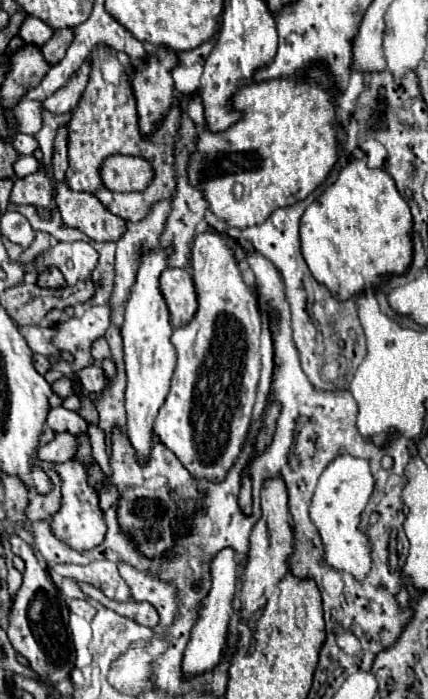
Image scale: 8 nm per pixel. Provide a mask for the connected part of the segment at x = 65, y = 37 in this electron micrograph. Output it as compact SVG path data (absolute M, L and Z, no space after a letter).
M65 27L65 29L59 29L57 33L53 33L53 37L41 47L45 59L53 65L57 61L61 61L65 57L65 51L69 47L69 43L73 41L73 29Z

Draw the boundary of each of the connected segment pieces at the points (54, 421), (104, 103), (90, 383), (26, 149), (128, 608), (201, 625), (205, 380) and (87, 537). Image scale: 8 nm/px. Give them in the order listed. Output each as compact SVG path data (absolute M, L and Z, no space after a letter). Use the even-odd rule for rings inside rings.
M65 407L49 409L47 425L49 425L55 433L67 431L67 433L71 433L71 435L75 435L75 437L87 433L87 427L89 427L89 423L87 423L83 417L79 417L75 411L67 411Z
M98 45L91 54L91 77L89 83L81 95L81 101L77 109L73 111L71 117L71 127L69 127L69 167L65 173L65 183L71 191L95 191L99 201L115 215L137 223L147 217L151 207L159 203L161 199L169 199L173 195L173 187L177 187L175 179L175 139L177 131L181 127L181 109L175 105L159 129L145 139L139 133L137 125L137 109L135 109L135 97L129 87L127 77L119 85L109 85L101 70L101 60L106 54L111 54L112 49ZM109 155L135 155L143 157L151 163L153 167L153 181L147 185L147 189L137 191L137 193L113 193L103 187L99 179L99 167L105 157Z
M91 363L89 367L83 367L81 371L77 371L77 377L87 393L99 393L105 387L103 369L97 363Z
M17 133L15 137L13 137L13 147L15 147L15 151L17 153L23 153L23 155L31 155L39 145L37 145L37 141L35 141L35 137L31 137L31 135L25 135L25 133Z
M107 599L105 605L111 607L111 609L115 609L117 613L121 613L123 617L133 619L139 625L155 627L159 623L159 615L157 615L155 607L149 605L149 603L139 603L139 601L133 601L133 599L129 599L127 603L115 603L115 601Z
M231 549L219 551L217 557L211 561L211 577L213 577L211 591L203 601L201 617L199 617L197 625L193 627L189 645L185 649L185 657L183 657L185 675L201 675L201 673L213 669L221 659L221 651L223 651L223 645L227 639L229 619L233 615L231 601L233 601L233 595L237 589L237 561L235 561L235 553Z
M207 227L207 231L201 231L195 237L191 251L191 269L199 309L191 323L175 329L171 335L171 343L177 349L177 367L171 379L169 395L159 409L153 431L159 435L163 445L177 455L177 459L193 477L221 481L241 453L241 445L245 443L251 425L251 411L255 405L261 369L261 315L257 305L257 293L245 283L243 271L239 269L239 261L231 247L231 237L225 229Z
M71 459L71 461L65 461L65 463L57 463L55 469L57 469L57 473L61 475L61 481L63 481L63 485L61 485L63 505L61 505L61 511L51 519L53 533L77 551L97 547L103 541L107 527L105 527L105 521L103 521L103 513L99 509L99 497L97 497L95 489L87 483L85 467L81 463L77 463L75 459Z

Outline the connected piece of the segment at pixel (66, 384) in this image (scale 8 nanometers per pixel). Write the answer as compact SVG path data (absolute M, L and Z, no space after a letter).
M61 377L61 379L59 379L59 381L55 381L51 387L53 387L53 391L55 391L59 397L63 397L63 399L65 399L67 395L71 395L71 393L73 393L71 381L69 381L67 377Z

